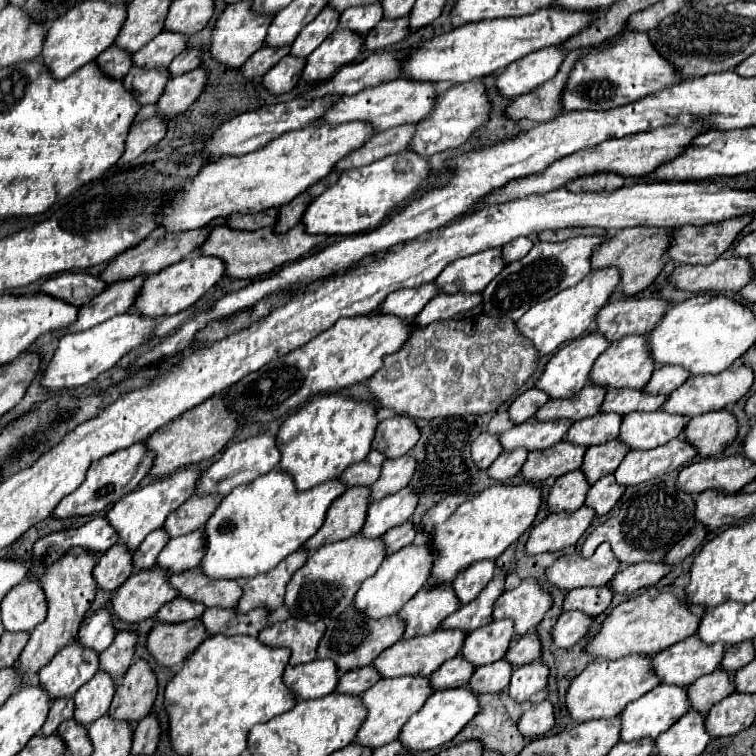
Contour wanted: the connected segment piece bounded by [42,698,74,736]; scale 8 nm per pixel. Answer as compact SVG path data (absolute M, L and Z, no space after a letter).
M58 698L52 702L50 706L50 712L48 712L48 718L42 726L42 736L50 736L56 732L56 728L64 722L64 720L70 720L74 714L74 700L72 698Z

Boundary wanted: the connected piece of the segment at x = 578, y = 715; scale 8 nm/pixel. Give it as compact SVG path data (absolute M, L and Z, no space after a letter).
M630 656L612 662L592 662L578 674L566 690L566 710L574 722L588 722L598 718L614 718L624 706L638 696L658 686L658 678L650 672L650 656Z

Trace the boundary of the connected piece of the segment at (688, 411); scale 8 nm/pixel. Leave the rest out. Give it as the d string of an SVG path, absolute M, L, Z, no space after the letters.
M744 364L728 368L728 370L724 370L716 376L690 376L680 388L676 388L670 394L670 398L662 406L662 410L668 412L668 414L678 414L682 418L694 418L694 416L700 416L700 414L706 414L706 412L722 410L728 404L736 404L750 390L752 380L754 380L754 374Z

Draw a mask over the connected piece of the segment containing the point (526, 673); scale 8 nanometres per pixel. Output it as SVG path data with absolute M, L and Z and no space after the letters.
M530 662L526 666L512 670L508 694L512 700L520 704L530 702L530 698L546 686L546 680L548 680L548 668L540 662Z

